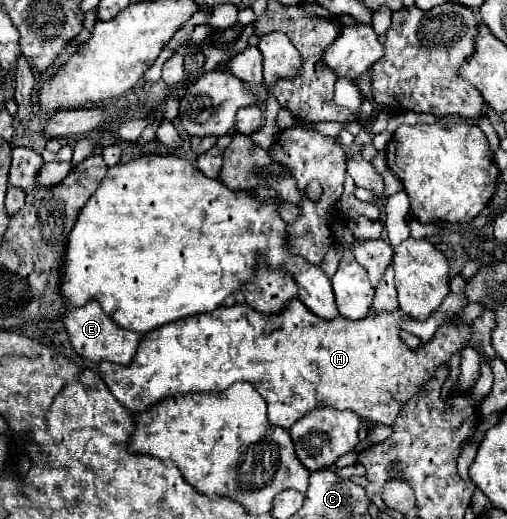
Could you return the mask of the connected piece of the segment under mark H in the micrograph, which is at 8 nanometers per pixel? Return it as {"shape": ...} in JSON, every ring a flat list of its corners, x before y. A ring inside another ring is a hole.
{"shape":[[292,298,278,314,260,314,247,304,220,306,210,314,188,316,146,332,130,364,118,366,102,360,98,364,98,374,114,398,134,414,146,412,162,398,174,394,218,392,220,384,226,384,228,388,236,380,246,380,250,384,258,384,258,392,270,404,270,424,274,426,290,428,296,420,322,406,330,406,334,410,352,410,362,418,392,426,402,406,414,394,420,394,422,386,432,380,432,374,436,374,440,366,446,366,454,354,460,354,472,338,470,324,456,324,454,318,448,318,428,342,408,348,400,338,400,324,408,320,412,318,402,314,402,310,374,312,358,322,350,322,350,318,342,316,324,320,314,316,298,298]]}

